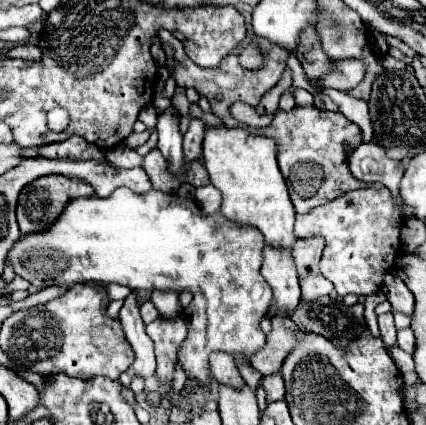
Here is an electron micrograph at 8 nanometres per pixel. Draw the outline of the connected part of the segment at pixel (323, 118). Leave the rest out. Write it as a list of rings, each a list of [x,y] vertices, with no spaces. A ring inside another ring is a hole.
[[[307,106],[307,108],[293,108],[291,112],[283,112],[277,114],[273,118],[273,122],[267,128],[249,128],[245,126],[245,130],[249,130],[251,134],[261,134],[261,136],[269,136],[277,142],[277,162],[279,162],[279,170],[289,186],[289,194],[293,200],[293,206],[299,214],[309,212],[311,208],[320,206],[335,200],[337,196],[343,196],[345,192],[357,190],[357,188],[365,188],[369,184],[357,180],[351,170],[349,170],[349,148],[359,146],[362,143],[361,130],[357,124],[349,122],[343,114],[339,112],[327,112],[327,110],[319,110],[315,106]]]

